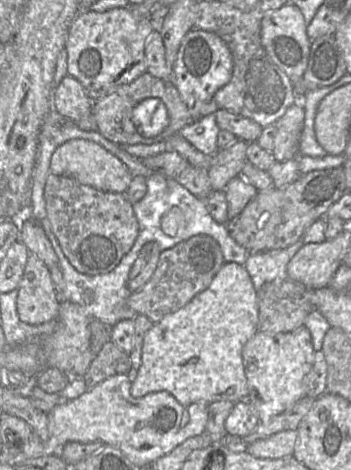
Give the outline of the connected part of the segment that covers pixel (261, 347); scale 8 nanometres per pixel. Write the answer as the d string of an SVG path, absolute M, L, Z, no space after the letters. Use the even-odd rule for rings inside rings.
M304 325L285 333L257 331L245 343L242 358L249 388L246 400L256 410L259 422L284 412L306 395L306 379L314 354L311 334Z

